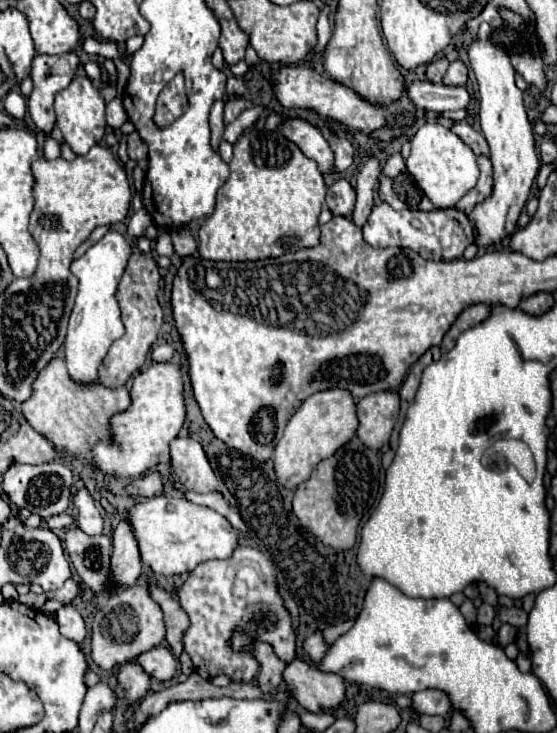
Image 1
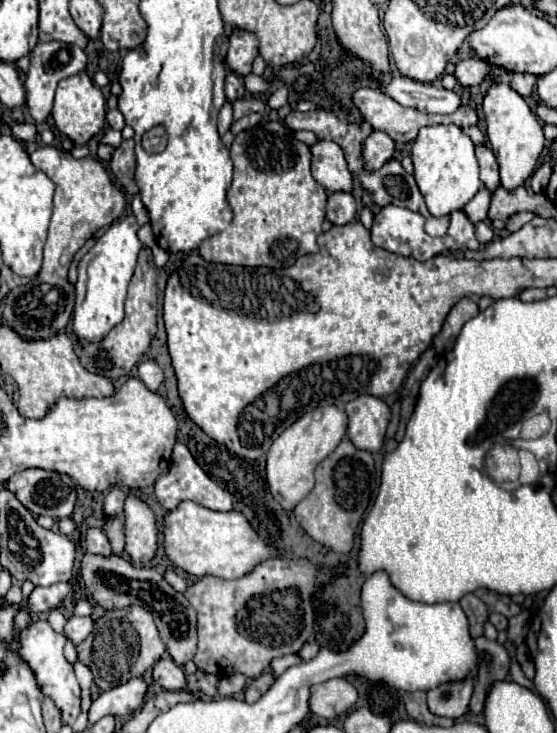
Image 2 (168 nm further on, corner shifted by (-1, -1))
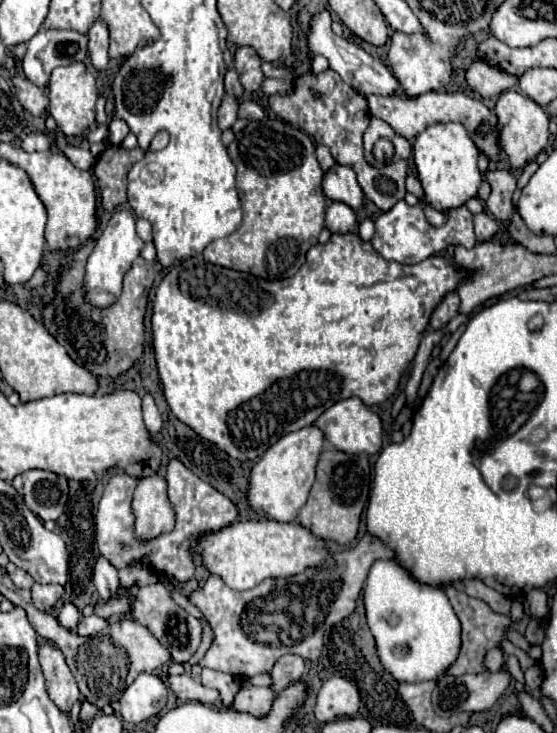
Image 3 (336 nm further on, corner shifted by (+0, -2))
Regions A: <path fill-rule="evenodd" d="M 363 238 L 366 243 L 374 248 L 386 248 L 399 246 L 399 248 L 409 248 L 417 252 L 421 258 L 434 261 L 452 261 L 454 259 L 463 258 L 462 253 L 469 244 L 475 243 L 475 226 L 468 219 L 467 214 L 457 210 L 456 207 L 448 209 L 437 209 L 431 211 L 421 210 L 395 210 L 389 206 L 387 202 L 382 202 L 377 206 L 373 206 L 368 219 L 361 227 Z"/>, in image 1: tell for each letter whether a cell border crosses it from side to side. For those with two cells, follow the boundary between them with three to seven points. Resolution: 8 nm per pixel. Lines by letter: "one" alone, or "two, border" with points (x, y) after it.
A: one

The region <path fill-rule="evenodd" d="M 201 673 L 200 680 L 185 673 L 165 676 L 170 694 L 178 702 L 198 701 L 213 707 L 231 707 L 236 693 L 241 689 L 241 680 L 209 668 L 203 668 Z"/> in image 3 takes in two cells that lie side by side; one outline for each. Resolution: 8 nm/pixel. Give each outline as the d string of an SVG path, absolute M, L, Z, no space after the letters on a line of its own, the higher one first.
M203 668L201 673L201 684L218 690L220 692L221 706L231 707L236 693L241 689L241 680L235 676L219 672L219 670L209 668Z
M188 674L165 676L170 694L178 702L198 701L208 706L221 706L220 692L214 688L203 686L200 680L193 679Z

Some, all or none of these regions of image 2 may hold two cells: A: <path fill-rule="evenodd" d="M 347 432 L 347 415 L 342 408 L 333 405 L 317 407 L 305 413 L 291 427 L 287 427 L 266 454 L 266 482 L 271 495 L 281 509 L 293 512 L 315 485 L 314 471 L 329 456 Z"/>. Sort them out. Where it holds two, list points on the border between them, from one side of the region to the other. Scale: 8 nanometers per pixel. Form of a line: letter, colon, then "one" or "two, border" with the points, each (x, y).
A: one

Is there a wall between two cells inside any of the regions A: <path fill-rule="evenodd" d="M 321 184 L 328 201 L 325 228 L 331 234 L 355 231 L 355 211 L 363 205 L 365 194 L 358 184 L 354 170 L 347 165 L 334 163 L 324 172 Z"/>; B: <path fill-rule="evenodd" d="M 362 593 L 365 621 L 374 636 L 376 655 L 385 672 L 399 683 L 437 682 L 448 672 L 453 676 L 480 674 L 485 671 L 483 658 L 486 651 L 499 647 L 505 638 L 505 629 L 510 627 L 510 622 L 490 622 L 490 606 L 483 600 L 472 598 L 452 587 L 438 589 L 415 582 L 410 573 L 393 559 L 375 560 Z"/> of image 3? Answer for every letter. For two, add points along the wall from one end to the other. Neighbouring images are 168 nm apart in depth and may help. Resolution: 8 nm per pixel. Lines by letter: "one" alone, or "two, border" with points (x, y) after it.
A: two, border (328, 202), (330, 200), (343, 201), (354, 211)
B: two, border (445, 589), (444, 593), (459, 620), (461, 630), (459, 652), (450, 665), (449, 671)

